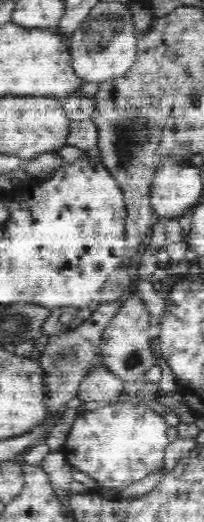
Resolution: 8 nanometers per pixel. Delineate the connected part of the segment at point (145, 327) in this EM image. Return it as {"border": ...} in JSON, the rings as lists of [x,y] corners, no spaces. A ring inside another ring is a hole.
{"border":[[[131,294],[122,303],[119,311],[109,319],[100,337],[100,360],[103,366],[123,381],[135,381],[143,371],[157,364],[157,358],[149,347],[149,312],[143,301]]]}

